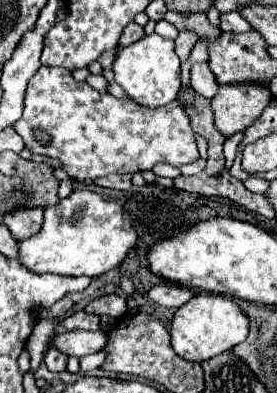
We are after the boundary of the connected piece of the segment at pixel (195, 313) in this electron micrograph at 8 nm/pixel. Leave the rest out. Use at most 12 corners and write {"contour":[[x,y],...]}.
{"contour":[[200,294],[170,324],[172,350],[204,362],[248,336],[230,296]]}

